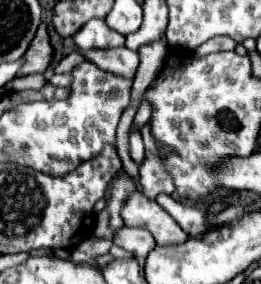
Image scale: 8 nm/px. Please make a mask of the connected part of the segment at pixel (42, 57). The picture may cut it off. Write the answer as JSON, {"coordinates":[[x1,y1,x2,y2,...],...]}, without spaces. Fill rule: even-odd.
{"coordinates":[[41,24,31,46,27,48,27,54,21,58,21,68,17,72,17,76,27,76,27,74,37,74,37,72,45,72,49,62,53,56,53,48,49,44,49,34,47,34,47,26]]}

